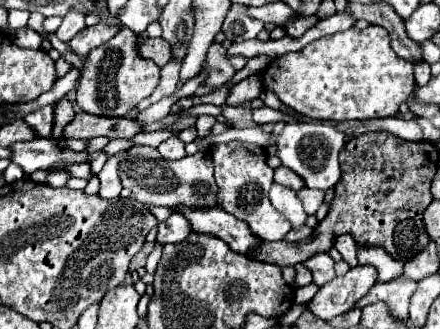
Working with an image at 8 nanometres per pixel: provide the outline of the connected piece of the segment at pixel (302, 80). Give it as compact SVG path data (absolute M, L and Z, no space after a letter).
M369 25L367 29L351 27L347 31L321 37L297 53L275 57L263 71L261 81L267 91L273 91L283 105L295 109L297 113L303 113L313 119L333 121L375 119L395 115L399 111L399 105L405 103L415 89L413 63L397 57L397 53L389 47L389 33L377 25Z

